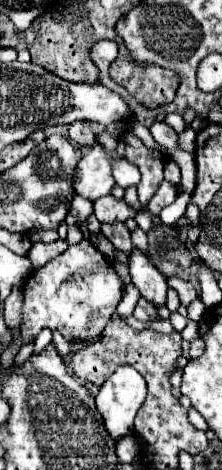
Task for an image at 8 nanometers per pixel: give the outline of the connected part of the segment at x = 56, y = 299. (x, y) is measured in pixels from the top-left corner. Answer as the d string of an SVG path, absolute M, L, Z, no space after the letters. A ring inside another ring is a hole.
M80 240L78 244L68 246L66 252L50 260L38 272L34 270L24 282L22 344L34 342L44 328L58 330L68 342L92 342L102 334L120 300L122 282L112 264L90 244L90 240ZM72 278L78 278L80 284L68 284Z

